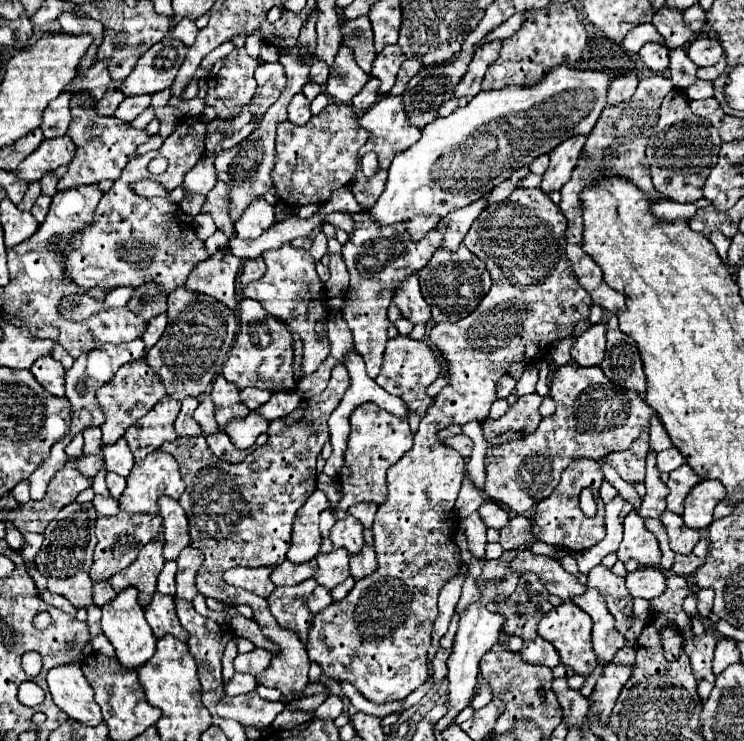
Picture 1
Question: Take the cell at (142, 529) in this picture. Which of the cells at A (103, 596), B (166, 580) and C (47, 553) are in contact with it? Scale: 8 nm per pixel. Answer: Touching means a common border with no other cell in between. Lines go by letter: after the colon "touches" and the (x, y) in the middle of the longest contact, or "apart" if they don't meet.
A: touches (100, 580)
B: apart
C: touches (94, 550)

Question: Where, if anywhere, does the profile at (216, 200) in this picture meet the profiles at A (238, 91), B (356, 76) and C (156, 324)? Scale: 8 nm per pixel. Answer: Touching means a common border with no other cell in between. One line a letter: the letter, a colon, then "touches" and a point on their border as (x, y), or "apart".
A: apart
B: apart
C: apart

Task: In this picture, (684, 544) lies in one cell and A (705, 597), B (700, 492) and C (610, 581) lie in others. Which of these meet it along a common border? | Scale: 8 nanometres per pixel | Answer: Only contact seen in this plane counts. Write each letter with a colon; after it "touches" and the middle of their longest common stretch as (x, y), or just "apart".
A: apart
B: touches (686, 524)
C: apart

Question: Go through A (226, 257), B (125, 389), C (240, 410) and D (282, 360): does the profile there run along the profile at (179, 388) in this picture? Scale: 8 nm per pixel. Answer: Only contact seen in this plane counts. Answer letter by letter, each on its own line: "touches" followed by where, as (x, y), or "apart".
A: touches (210, 295)
B: touches (157, 374)
C: touches (212, 382)
D: touches (231, 347)

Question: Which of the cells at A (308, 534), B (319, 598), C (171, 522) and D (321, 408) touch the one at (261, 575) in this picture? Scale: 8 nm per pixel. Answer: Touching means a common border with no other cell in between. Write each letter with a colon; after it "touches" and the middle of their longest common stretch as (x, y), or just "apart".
A: apart
B: apart
C: apart
D: touches (243, 587)

